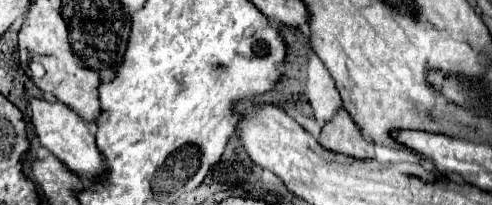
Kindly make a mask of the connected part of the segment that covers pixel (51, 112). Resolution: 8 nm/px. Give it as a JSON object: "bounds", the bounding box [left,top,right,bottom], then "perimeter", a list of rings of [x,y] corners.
{"bounds":[28,98,100,178],"perimeter":[[[30,98],[28,108],[32,112],[30,122],[34,126],[36,138],[70,172],[74,172],[80,178],[92,178],[92,174],[100,174],[100,152],[96,150],[96,142],[92,138],[92,126],[88,122],[84,122],[74,110],[70,110],[62,102],[50,102],[44,98]]]}

